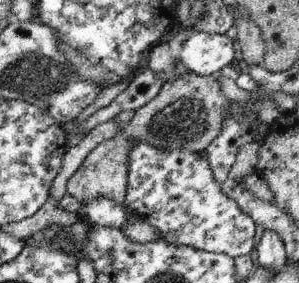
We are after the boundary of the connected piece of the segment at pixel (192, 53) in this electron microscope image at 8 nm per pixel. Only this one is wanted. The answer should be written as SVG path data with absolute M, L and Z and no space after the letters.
M204 31L188 37L178 54L180 71L202 75L216 75L223 66L236 60L234 39Z

